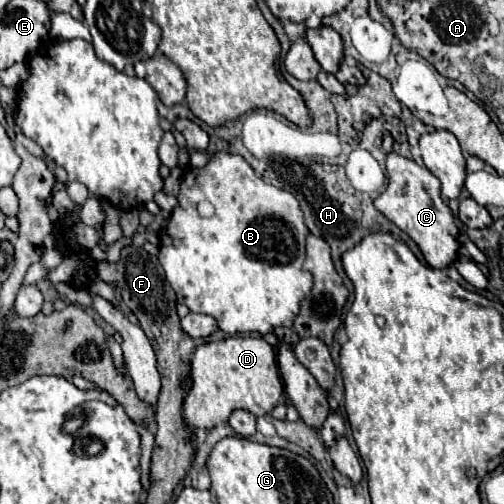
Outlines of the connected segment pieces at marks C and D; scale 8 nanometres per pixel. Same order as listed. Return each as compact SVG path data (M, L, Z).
M397 153L387 155L387 175L389 175L389 185L375 199L375 207L419 245L431 267L445 269L453 265L457 261L461 247L461 243L457 241L459 227L449 205L441 199L439 179L427 167Z
M229 337L229 339L217 341L217 343L199 345L193 353L191 377L193 377L193 387L191 387L189 395L185 397L183 419L187 425L191 425L195 429L201 429L201 427L213 429L217 423L227 421L235 409L245 409L245 411L253 413L255 417L267 415L283 399L283 383L281 383L281 375L279 375L277 355L275 355L275 349L263 337Z

